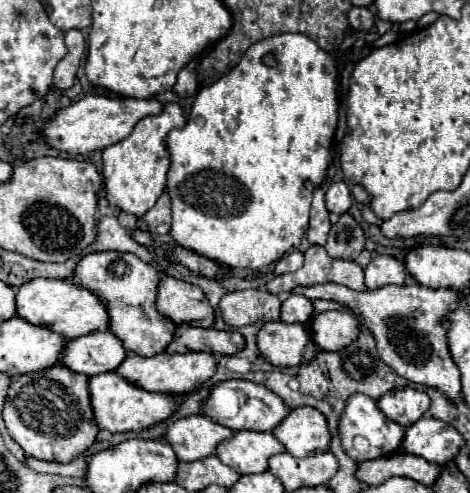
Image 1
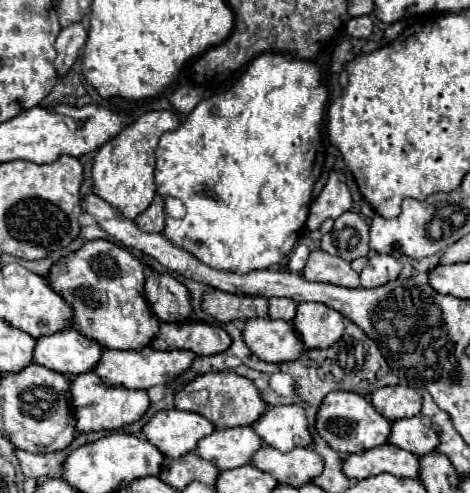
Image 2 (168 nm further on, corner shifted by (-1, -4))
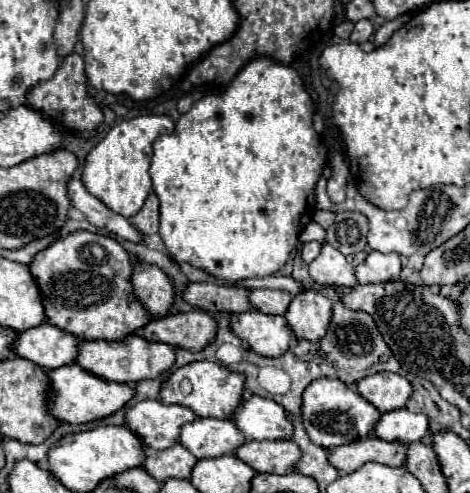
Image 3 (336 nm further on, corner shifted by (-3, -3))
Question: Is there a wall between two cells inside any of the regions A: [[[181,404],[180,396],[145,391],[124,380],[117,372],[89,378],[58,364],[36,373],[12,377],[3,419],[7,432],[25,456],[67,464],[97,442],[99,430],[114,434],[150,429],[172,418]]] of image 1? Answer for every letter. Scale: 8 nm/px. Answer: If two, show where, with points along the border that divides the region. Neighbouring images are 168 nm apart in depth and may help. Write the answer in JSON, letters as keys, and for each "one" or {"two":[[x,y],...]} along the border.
{"A":{"two":[[90,378],[87,382],[90,404],[94,413],[95,423],[100,429]]}}

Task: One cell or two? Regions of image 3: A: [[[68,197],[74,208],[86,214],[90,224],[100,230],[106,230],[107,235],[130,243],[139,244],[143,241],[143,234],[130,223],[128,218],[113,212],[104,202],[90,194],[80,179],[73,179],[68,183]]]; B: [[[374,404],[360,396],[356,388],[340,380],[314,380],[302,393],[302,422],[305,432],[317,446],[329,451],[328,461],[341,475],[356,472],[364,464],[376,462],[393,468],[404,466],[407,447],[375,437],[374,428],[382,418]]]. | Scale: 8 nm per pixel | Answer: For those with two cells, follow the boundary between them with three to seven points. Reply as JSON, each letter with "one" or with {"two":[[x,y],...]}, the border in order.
{"A":"one","B":{"two":[[374,437],[365,437],[328,450]]}}

